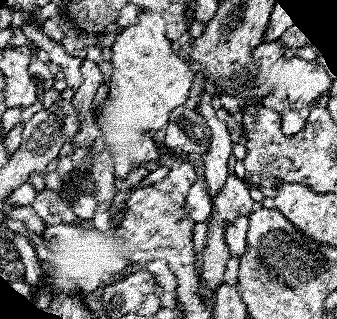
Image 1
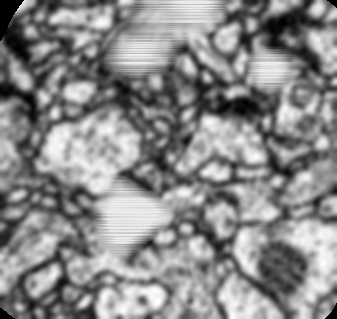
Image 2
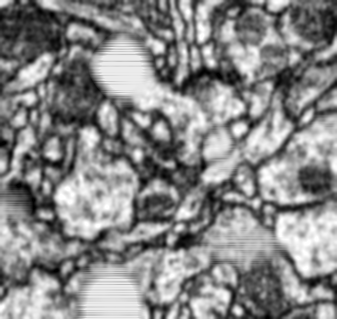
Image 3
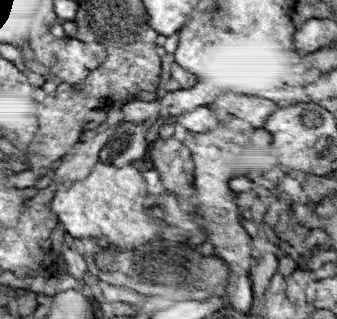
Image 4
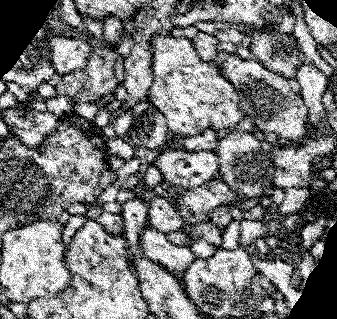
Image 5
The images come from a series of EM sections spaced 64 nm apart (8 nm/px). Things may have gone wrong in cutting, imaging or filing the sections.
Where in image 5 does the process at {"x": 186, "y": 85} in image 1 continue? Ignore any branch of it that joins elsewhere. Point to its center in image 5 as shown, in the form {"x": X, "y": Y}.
{"x": 191, "y": 94}

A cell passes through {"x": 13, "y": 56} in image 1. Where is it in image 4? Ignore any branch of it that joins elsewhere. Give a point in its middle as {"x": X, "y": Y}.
{"x": 179, "y": 317}

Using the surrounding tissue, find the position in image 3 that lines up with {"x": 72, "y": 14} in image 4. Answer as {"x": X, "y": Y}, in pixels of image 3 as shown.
{"x": 251, "y": 318}

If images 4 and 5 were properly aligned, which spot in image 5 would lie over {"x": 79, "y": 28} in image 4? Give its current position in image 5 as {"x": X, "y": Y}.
{"x": 7, "y": 150}

